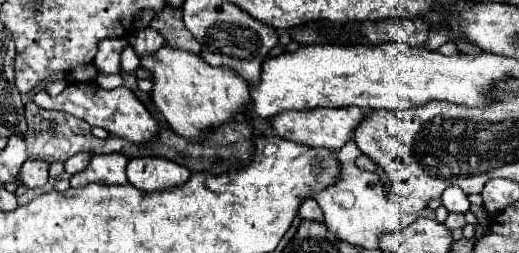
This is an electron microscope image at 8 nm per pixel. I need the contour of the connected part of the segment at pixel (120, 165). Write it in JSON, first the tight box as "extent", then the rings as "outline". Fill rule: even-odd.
{"extent":[71,154,127,188],"outline":[[[105,154],[105,156],[93,156],[91,164],[75,174],[71,178],[73,188],[83,188],[87,184],[99,182],[99,184],[127,184],[125,176],[127,158],[123,154]]]}

